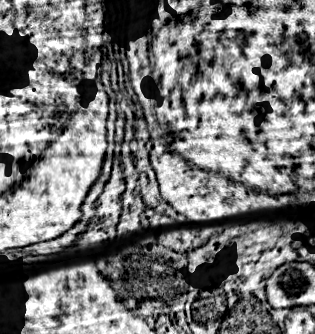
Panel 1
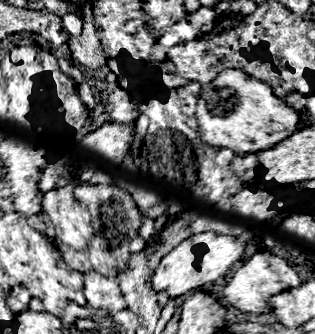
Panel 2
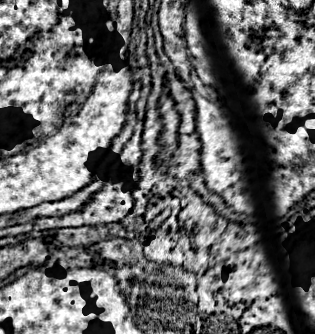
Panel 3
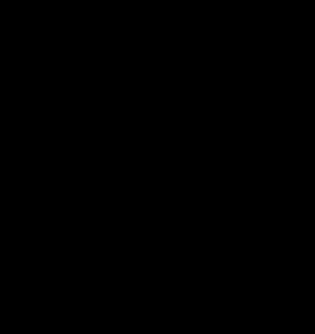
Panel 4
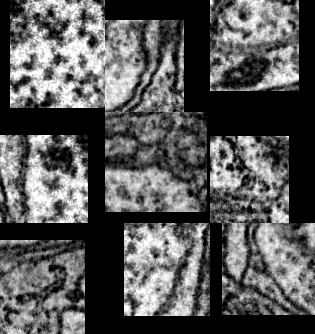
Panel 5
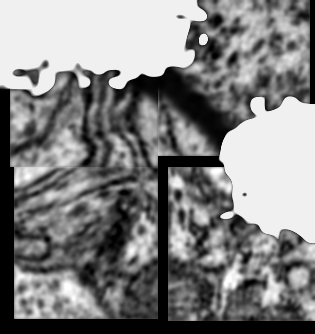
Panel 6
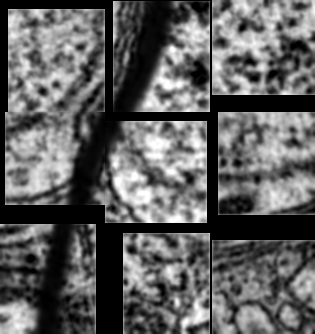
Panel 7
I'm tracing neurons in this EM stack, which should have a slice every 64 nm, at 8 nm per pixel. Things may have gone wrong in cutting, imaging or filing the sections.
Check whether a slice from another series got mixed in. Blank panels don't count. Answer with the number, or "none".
2

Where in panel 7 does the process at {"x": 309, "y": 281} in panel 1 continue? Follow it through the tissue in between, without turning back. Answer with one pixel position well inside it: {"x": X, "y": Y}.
{"x": 289, "y": 316}

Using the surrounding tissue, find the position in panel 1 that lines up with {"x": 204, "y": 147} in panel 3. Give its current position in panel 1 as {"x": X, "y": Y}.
{"x": 156, "y": 182}

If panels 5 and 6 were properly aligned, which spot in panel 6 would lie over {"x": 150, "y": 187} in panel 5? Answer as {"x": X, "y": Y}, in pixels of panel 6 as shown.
{"x": 65, "y": 284}

